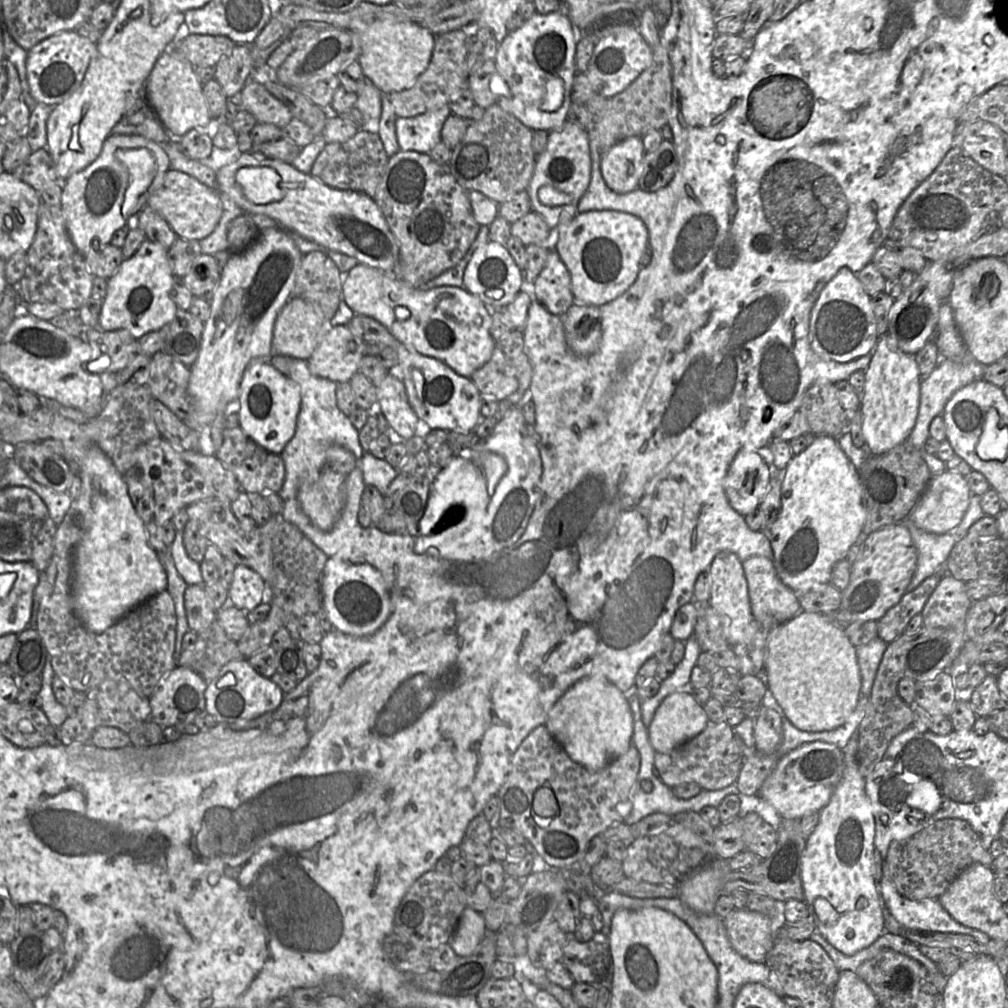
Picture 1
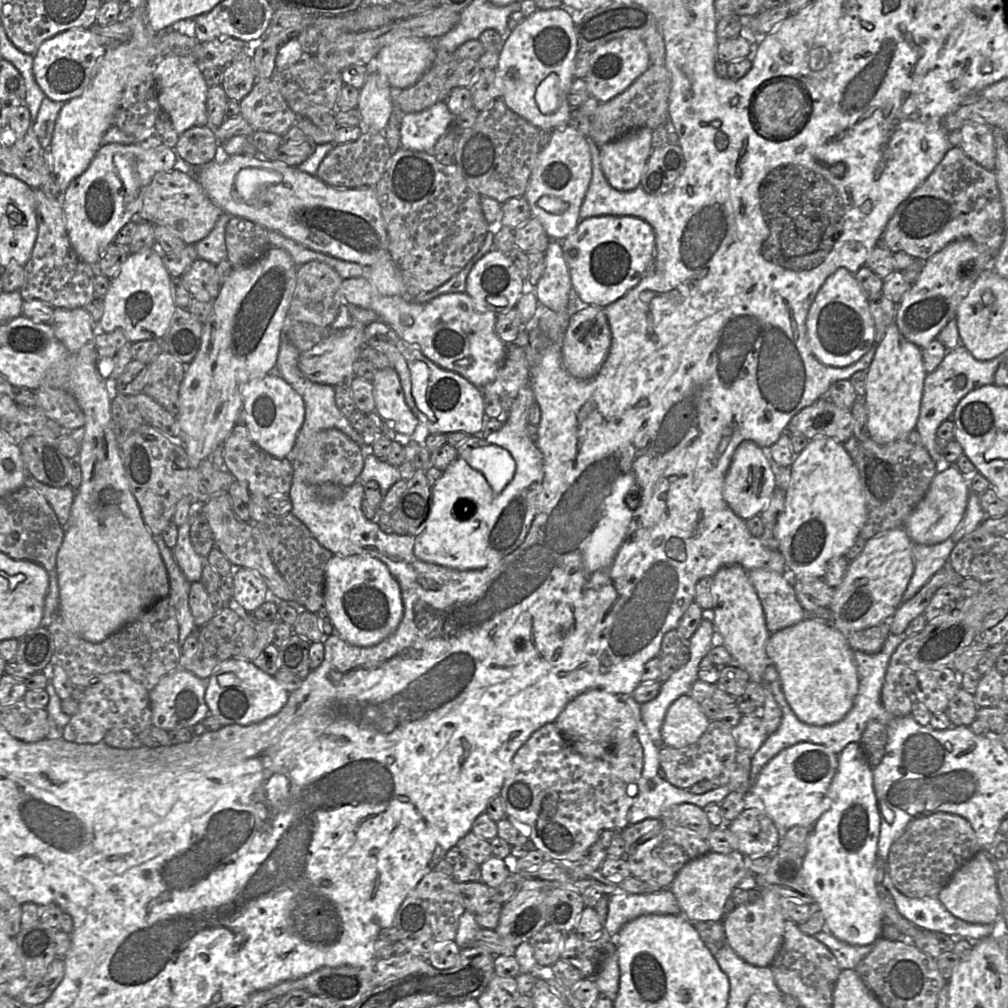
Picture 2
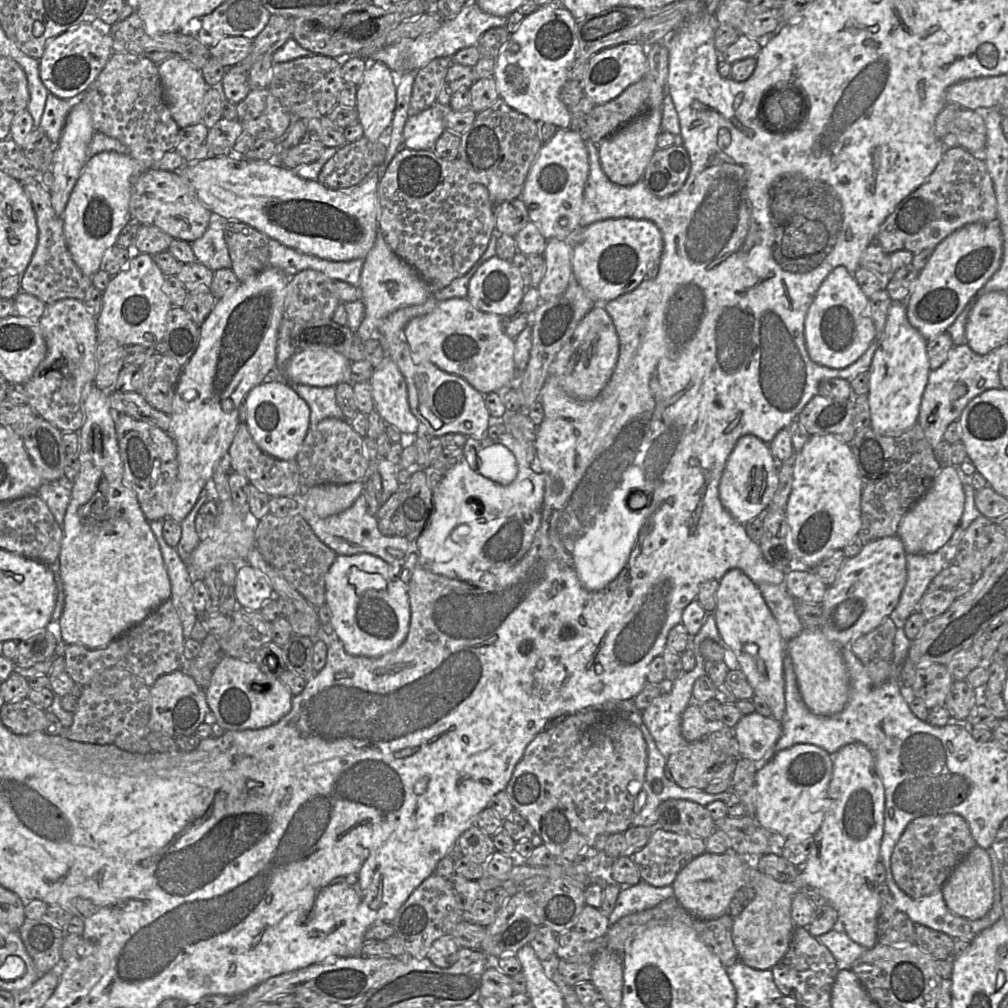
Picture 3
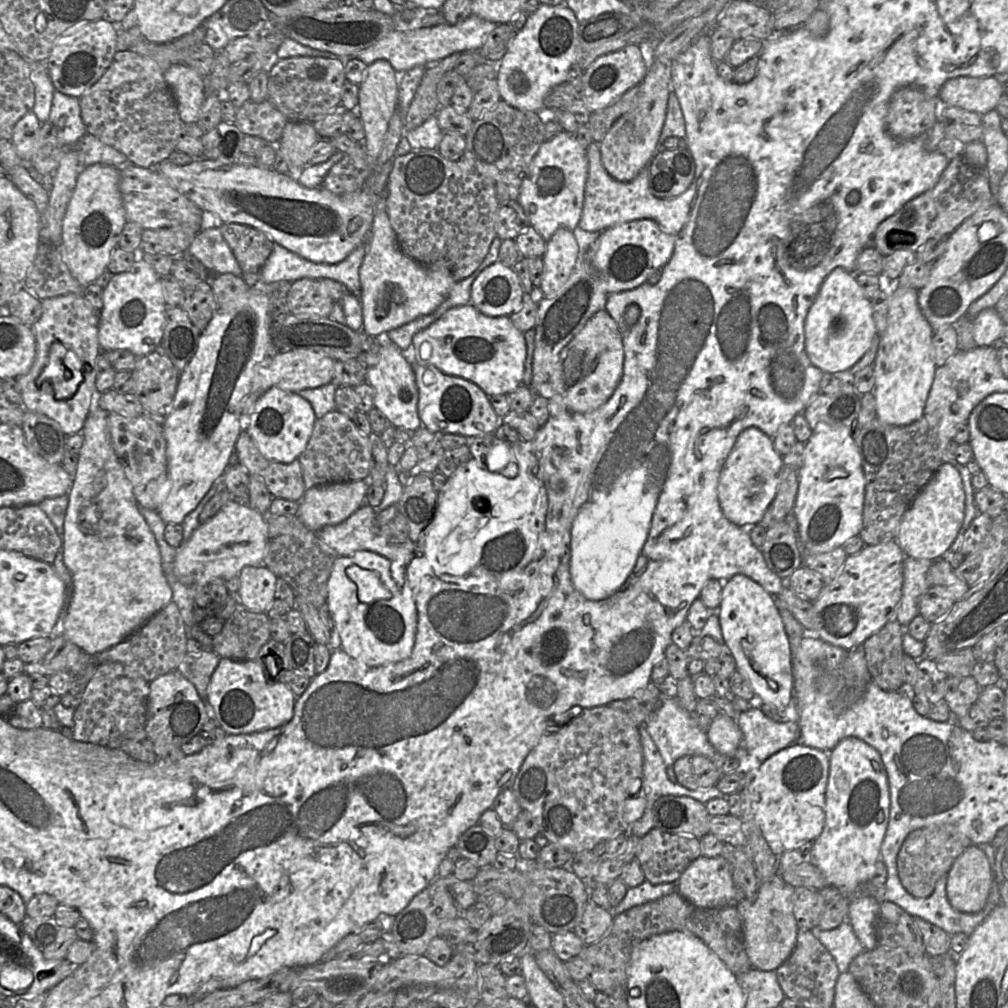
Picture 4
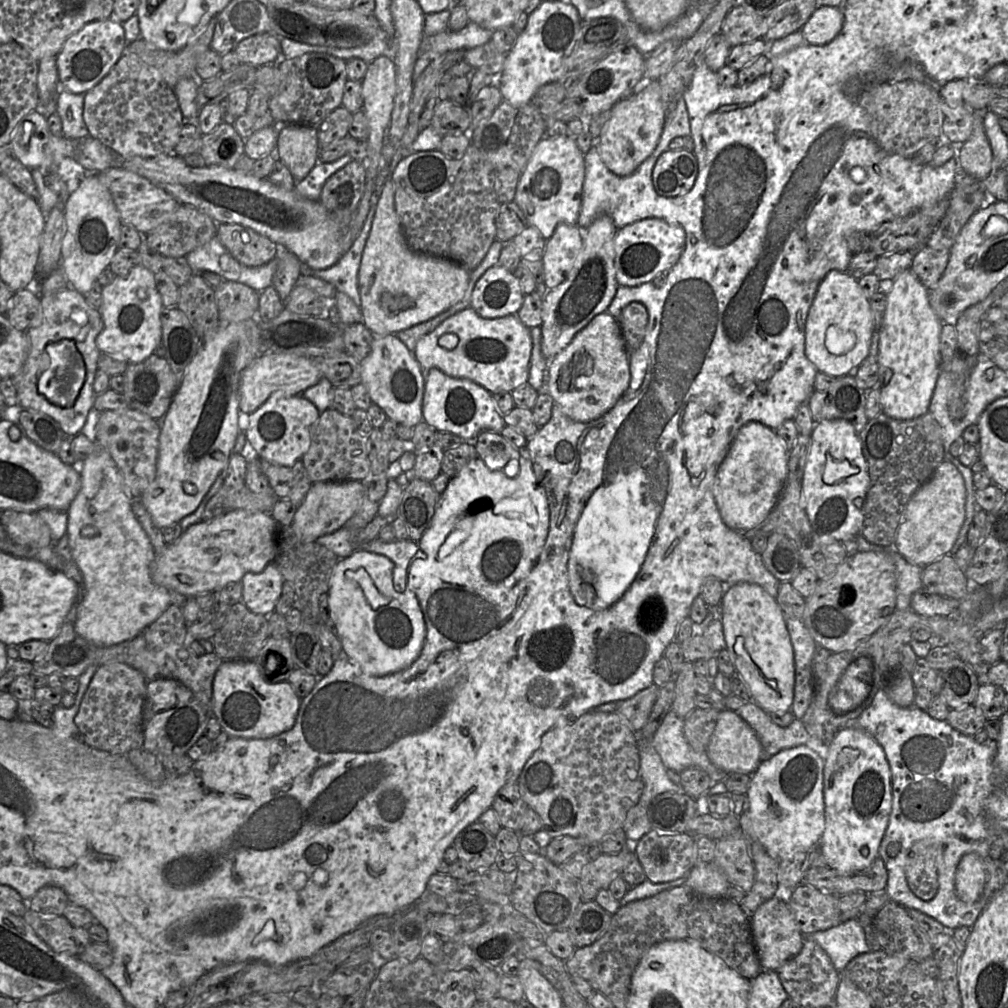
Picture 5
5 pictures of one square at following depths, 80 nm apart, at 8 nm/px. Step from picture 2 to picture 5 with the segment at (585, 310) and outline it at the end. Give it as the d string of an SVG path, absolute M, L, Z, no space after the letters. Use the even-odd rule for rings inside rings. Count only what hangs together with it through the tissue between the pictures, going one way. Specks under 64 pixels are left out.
M602 312L548 362L544 389L555 406L573 421L596 420L617 403L629 386L629 353L618 320L609 312Z

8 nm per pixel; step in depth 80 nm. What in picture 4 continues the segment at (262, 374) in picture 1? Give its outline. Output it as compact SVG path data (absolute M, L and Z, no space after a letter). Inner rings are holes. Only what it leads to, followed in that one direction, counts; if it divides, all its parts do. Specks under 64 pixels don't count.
M273 387L256 401L247 432L265 458L290 464L305 451L316 419L311 404L299 393Z

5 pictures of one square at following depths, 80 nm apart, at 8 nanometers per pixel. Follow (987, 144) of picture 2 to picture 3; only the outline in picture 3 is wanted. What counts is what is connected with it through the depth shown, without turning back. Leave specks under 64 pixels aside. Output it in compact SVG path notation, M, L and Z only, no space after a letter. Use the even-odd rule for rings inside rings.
M959 109L949 124L949 133L957 137L960 147L985 160L987 129L982 112Z

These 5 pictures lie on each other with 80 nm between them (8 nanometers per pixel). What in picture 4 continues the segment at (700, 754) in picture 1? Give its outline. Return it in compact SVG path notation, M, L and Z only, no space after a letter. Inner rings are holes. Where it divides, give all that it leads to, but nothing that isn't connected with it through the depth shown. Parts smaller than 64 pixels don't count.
M700 755L683 756L672 767L678 783L690 790L708 789L723 776L713 761Z

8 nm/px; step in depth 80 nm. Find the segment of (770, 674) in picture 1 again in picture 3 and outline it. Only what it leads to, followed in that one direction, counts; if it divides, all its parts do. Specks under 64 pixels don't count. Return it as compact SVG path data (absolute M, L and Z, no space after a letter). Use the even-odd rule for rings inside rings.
M804 628L803 631L785 642L785 648L791 657L798 688L807 708L819 716L831 716L841 712L849 700L849 678L841 654L841 646L827 639L820 628Z

